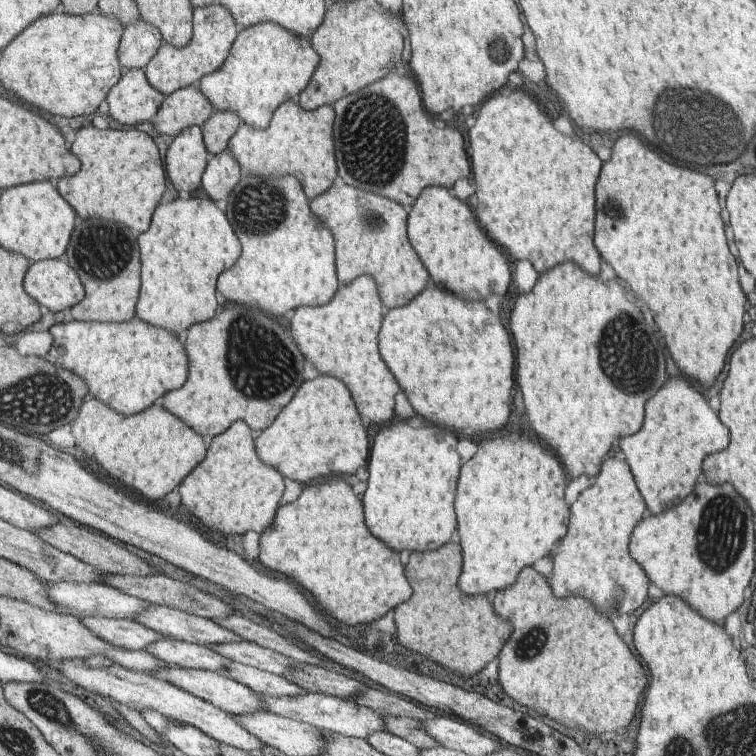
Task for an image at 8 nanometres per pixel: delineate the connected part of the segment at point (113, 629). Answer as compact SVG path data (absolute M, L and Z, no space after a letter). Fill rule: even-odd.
M86 616L80 619L85 627L89 627L104 642L131 651L144 649L163 637L135 620Z

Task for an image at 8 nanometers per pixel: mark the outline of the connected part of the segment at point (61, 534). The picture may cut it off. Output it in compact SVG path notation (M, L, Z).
M58 522L46 528L33 530L32 533L38 535L41 539L45 539L47 543L50 543L53 547L57 547L58 550L81 559L82 562L88 563L101 572L142 576L158 572L157 568L131 554L128 550L122 548L122 546L114 544L110 538L106 538L102 534L96 534L96 532L90 532L88 528L84 528L81 525L65 526Z

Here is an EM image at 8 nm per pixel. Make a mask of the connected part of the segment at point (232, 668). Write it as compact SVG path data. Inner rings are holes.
M231 661L222 673L228 678L250 687L250 690L259 695L270 695L273 697L291 697L306 691L303 691L298 685L288 682L284 677L263 671L253 666Z

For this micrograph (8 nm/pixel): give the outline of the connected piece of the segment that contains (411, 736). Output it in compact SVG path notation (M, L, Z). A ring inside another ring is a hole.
M390 715L382 718L384 731L407 740L410 744L416 746L416 748L419 748L420 751L440 745L435 738L432 738L424 730L421 721L416 721L410 717L395 717Z

